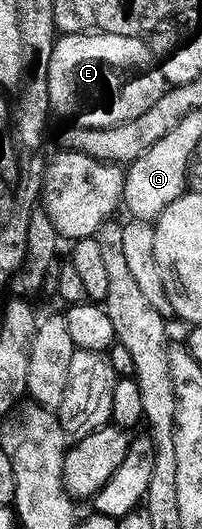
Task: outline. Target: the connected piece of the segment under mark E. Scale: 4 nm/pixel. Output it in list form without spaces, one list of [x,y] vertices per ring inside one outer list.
[[[71,33],[59,36],[50,60],[50,104],[53,112],[71,117],[75,126],[83,129],[115,129],[117,125],[140,119],[166,92],[159,62],[153,48],[141,37],[125,37],[111,33]]]

